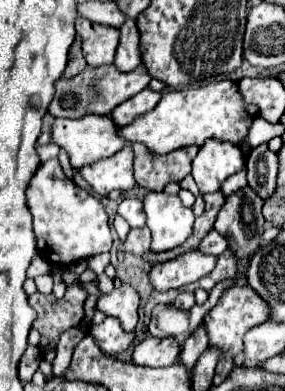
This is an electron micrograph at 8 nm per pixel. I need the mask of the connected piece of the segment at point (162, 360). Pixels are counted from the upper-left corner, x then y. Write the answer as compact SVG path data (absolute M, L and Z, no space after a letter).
M148 336L140 344L136 344L132 362L140 366L154 366L154 368L170 366L178 360L178 352L182 352L182 348L178 348L174 340L158 340L154 336Z

